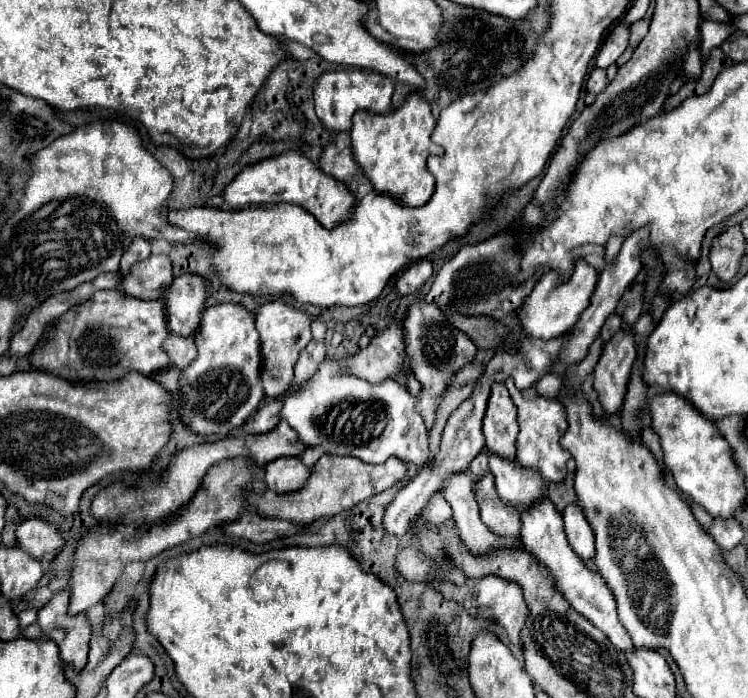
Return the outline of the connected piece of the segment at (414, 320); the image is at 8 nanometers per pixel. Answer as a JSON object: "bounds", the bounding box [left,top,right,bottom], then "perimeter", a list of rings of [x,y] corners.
{"bounds":[402,296,476,428],"perimeter":[[[424,296],[414,298],[406,310],[406,316],[402,320],[404,328],[404,344],[406,344],[406,358],[410,362],[410,370],[420,382],[422,390],[418,394],[416,410],[424,418],[426,426],[432,428],[436,418],[436,408],[444,400],[444,394],[448,390],[450,378],[464,366],[472,364],[476,358],[476,344],[468,340],[454,324],[446,320],[440,306],[434,302],[426,302]]]}

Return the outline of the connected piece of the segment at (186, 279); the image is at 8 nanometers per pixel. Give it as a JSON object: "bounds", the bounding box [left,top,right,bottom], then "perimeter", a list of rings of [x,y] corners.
{"bounds":[162,274,208,336],"perimeter":[[[182,274],[172,280],[162,298],[166,304],[170,332],[178,336],[192,336],[208,298],[208,282],[196,274]]]}

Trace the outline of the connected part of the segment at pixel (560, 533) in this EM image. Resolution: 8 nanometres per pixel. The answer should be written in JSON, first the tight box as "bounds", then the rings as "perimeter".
{"bounds":[520,498,636,652],"perimeter":[[[542,498],[538,502],[538,506],[532,506],[530,512],[522,514],[522,532],[520,534],[522,534],[522,542],[524,542],[526,552],[530,552],[538,562],[542,562],[542,566],[546,566],[550,570],[550,574],[552,574],[552,578],[556,578],[558,590],[564,594],[564,598],[568,598],[568,602],[580,614],[584,614],[594,626],[598,626],[618,650],[634,652],[636,648],[632,644],[632,638],[618,618],[616,598],[614,598],[610,586],[596,570],[588,568],[578,558],[578,554],[574,554],[574,550],[570,548],[570,544],[566,540],[562,514],[554,508],[554,504],[548,498]]]}

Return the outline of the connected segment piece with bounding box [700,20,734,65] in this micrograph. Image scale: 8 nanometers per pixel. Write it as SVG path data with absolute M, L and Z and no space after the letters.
M704 20L702 26L700 26L700 36L702 36L702 55L703 55L703 65L708 59L708 55L712 48L720 46L722 42L726 42L732 34L732 26L730 24L722 24L722 22L708 22Z

